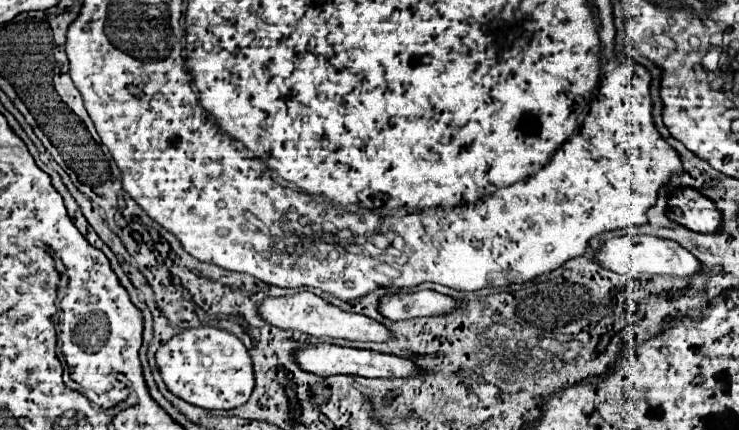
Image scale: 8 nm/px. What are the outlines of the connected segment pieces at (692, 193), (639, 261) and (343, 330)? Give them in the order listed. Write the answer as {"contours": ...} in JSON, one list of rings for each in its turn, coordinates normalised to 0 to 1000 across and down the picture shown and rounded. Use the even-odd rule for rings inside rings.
{"contours":[[[[938,437],[911,442],[903,470],[903,507],[949,544],[973,540],[976,498],[959,460]]],[[[840,549],[824,553],[813,567],[813,577],[802,591],[802,605],[816,619],[819,628],[848,637],[859,647],[862,637],[905,637],[905,642],[935,642],[946,633],[946,605],[922,577],[916,563],[889,553],[889,549]]],[[[402,679],[396,688],[380,688],[380,693],[359,693],[350,712],[348,712],[350,735],[380,767],[402,767],[402,772],[413,772],[421,781],[445,781],[445,786],[470,786],[470,791],[502,791],[502,795],[521,795],[524,786],[529,786],[529,772],[497,740],[497,735],[486,735],[478,726],[467,726],[451,707],[445,707],[442,698],[426,688],[424,679]]]]}

